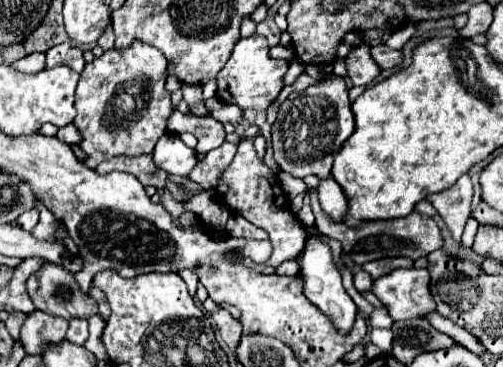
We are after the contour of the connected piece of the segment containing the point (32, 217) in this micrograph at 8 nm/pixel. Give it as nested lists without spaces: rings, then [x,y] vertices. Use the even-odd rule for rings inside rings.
[[[36,209],[22,213],[17,219],[18,225],[25,231],[31,231],[37,225],[37,221],[39,221],[39,213]]]

